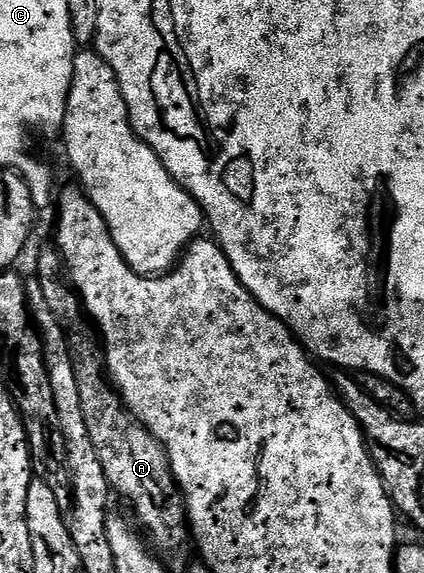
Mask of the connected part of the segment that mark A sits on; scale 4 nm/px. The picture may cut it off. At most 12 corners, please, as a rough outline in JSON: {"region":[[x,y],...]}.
{"region":[[49,244],[35,277],[67,335],[106,480],[157,551],[189,541],[164,445],[106,377],[101,339]]}

